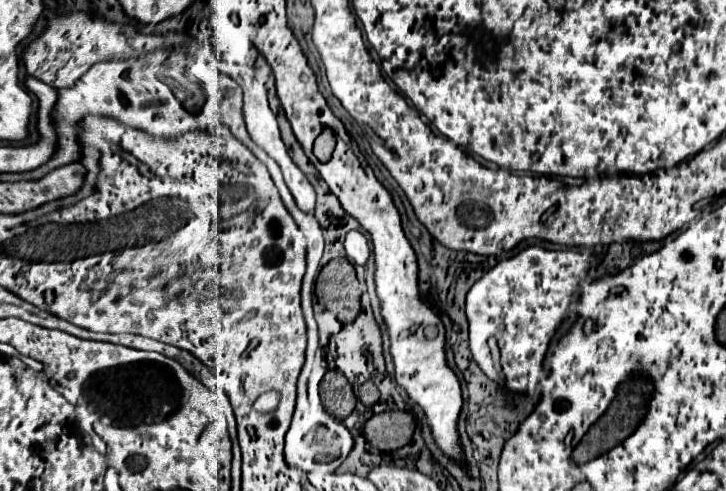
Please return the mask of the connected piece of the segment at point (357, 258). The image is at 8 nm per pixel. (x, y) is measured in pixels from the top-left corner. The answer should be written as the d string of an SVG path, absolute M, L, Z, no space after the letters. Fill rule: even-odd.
M349 231L347 239L345 239L345 251L347 251L349 261L365 267L365 263L369 259L369 245L367 245L367 239L363 233Z

